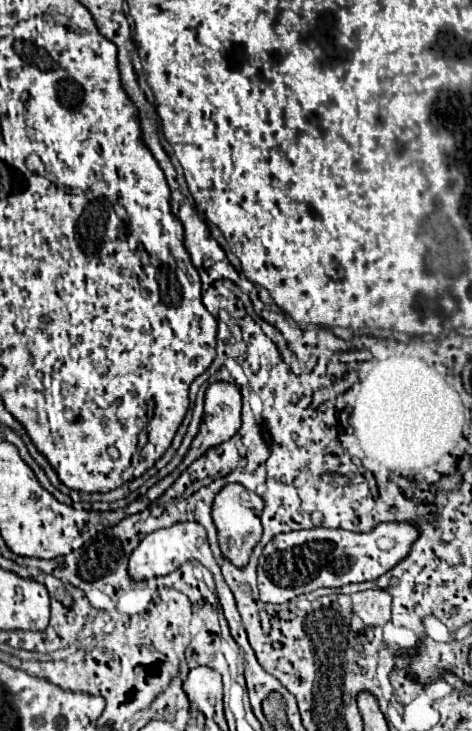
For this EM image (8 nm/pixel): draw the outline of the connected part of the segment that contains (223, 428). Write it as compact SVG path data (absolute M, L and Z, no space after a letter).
M214 382L214 384L210 384L208 390L206 390L206 406L204 406L204 418L202 418L202 424L200 424L200 432L198 432L198 436L194 438L194 442L192 442L192 446L190 446L190 452L186 454L186 458L182 460L182 464L180 464L172 474L168 474L166 478L162 478L156 486L152 486L152 488L148 490L148 494L146 494L148 500L150 500L150 502L156 502L156 500L178 480L178 476L180 476L194 460L198 460L208 448L218 446L218 444L226 442L228 438L232 438L232 436L240 430L240 426L242 426L242 422L240 422L240 412L242 412L242 392L240 392L240 388L238 388L236 384L230 384L230 382Z

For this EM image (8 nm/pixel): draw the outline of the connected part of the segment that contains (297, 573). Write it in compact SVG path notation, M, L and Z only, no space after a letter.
M408 522L378 524L368 534L328 528L282 532L272 538L258 560L260 600L270 604L284 604L322 586L344 586L348 582L376 580L408 554L416 538L418 530Z

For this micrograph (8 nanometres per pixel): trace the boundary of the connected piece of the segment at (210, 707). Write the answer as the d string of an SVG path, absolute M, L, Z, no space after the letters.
M196 666L188 672L184 680L184 692L192 706L196 706L202 714L224 714L222 710L222 676L208 668Z

